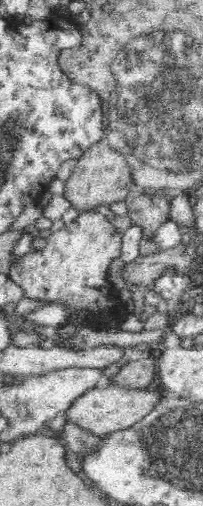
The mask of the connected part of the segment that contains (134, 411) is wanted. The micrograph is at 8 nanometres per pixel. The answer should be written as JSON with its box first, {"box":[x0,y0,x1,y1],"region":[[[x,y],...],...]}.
{"box":[66,383,170,435],"region":[[[103,383],[95,388],[89,389],[82,394],[66,411],[67,418],[75,421],[77,425],[89,429],[97,435],[109,435],[113,432],[127,430],[137,422],[151,414],[165,397],[170,394],[158,386],[129,389],[121,385]]]}

